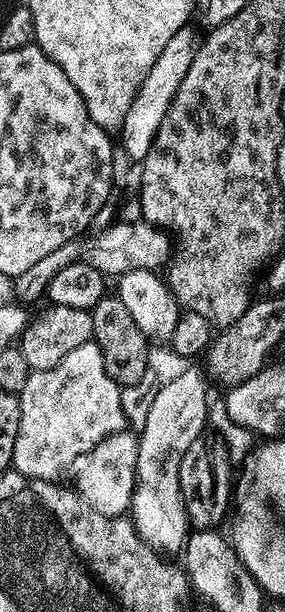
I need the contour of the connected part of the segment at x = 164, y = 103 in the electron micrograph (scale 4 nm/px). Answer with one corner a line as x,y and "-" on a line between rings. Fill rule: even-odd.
191,27
180,28
170,42
166,42
166,50
158,54
154,66
150,66
150,74
142,78
142,86
138,90
134,102
130,102
130,110
126,110
124,123
118,129
120,140
124,143
124,152
130,159
143,162
154,138
158,134
158,126
162,126
162,118
171,106
178,86
182,86
182,78
186,78
186,70
190,70
190,62
194,62
194,54
198,47
198,36
191,32

